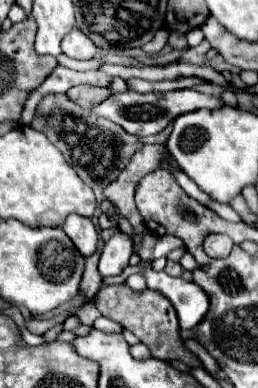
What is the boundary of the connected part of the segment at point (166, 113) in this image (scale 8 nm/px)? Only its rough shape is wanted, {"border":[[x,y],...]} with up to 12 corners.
{"border":[[196,90],[112,92],[90,112],[128,134],[158,134],[180,114],[224,106]]}

